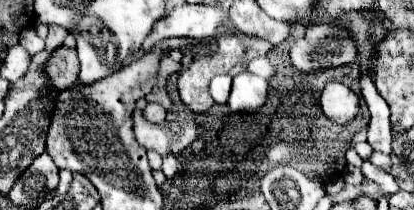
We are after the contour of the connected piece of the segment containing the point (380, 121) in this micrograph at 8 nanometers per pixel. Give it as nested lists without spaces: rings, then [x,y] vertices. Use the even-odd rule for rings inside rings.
[[[361,69],[359,75],[361,95],[369,107],[371,121],[369,121],[369,137],[367,143],[381,153],[391,153],[391,125],[389,125],[389,107],[385,99],[377,93],[373,79],[369,77],[367,69]]]

